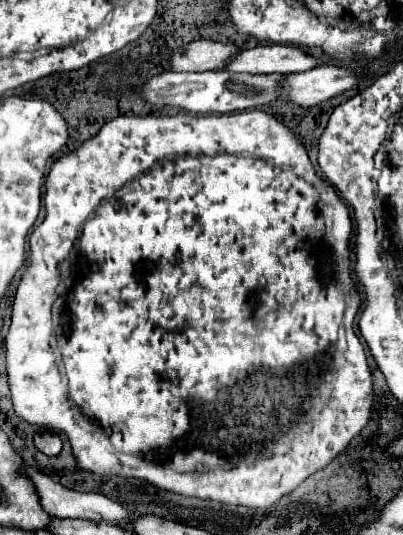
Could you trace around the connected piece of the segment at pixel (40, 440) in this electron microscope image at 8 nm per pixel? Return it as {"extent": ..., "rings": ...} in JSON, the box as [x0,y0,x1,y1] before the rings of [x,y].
{"extent":[34,431,62,455],"rings":[[[38,431],[34,435],[34,445],[44,455],[58,455],[62,451],[62,439],[58,437],[58,433],[50,433],[50,431]]]}

